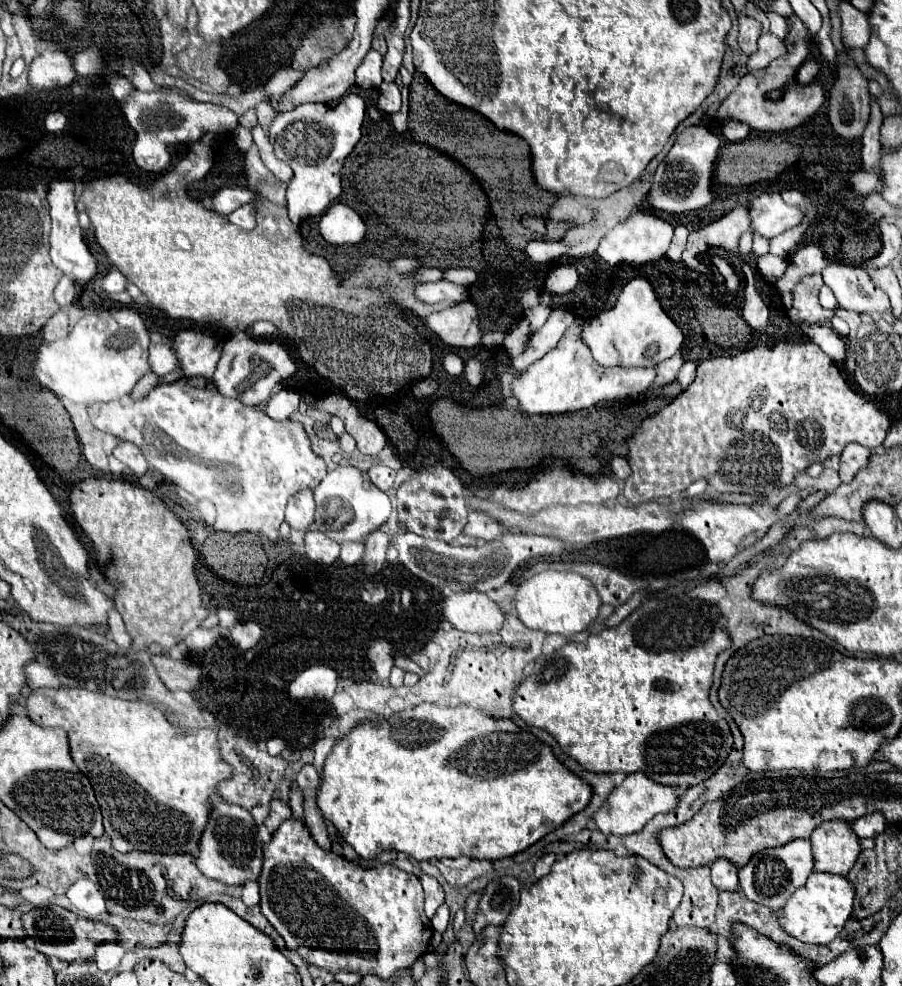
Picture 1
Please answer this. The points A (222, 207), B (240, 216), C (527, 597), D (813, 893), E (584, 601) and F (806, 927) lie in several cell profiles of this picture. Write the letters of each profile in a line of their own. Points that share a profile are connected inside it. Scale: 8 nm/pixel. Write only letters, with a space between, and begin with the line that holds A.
A
B
C E
D F

